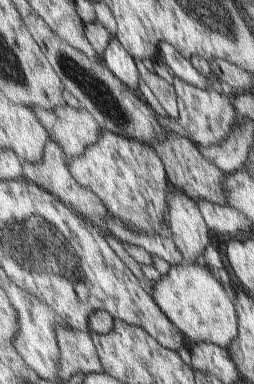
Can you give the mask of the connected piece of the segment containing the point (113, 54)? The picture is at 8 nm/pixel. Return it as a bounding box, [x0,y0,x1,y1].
[101,37,141,90]

